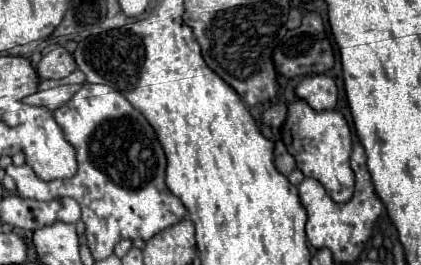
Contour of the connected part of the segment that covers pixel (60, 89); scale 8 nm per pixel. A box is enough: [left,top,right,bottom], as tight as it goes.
[23,84,81,110]

